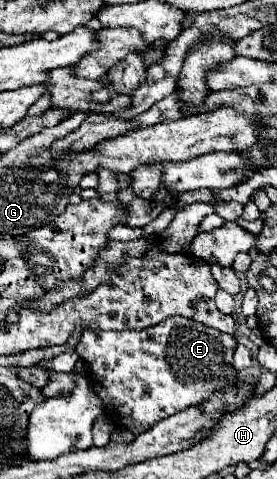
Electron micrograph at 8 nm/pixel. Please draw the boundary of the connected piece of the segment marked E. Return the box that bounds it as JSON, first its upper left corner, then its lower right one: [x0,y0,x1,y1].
[77,317,237,435]

